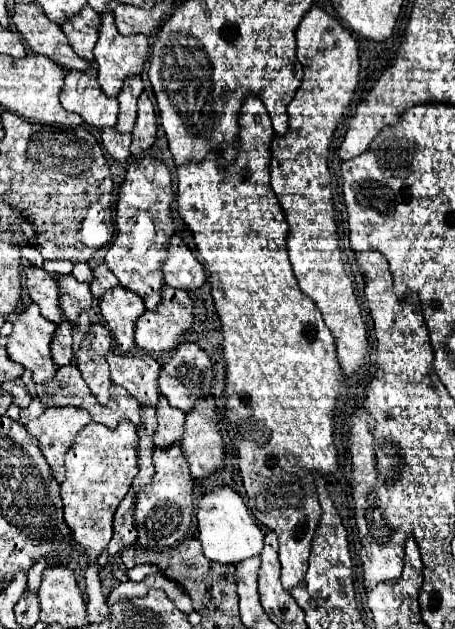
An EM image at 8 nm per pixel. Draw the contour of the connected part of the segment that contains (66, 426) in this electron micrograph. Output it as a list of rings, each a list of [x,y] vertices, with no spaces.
[[[48,408],[36,420],[26,424],[28,432],[40,440],[40,450],[52,466],[56,482],[64,480],[64,456],[74,444],[78,430],[92,422],[90,412],[84,408]]]

